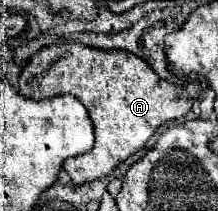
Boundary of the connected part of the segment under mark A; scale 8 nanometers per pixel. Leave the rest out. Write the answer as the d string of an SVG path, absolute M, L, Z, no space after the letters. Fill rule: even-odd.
M64 42L42 48L30 58L20 74L20 94L32 100L72 94L86 106L94 122L94 148L64 162L64 170L72 182L84 184L108 176L128 156L142 150L160 124L186 116L194 100L202 94L202 88L198 82L184 88L170 84L142 62L142 58L124 50L90 50L90 46Z

